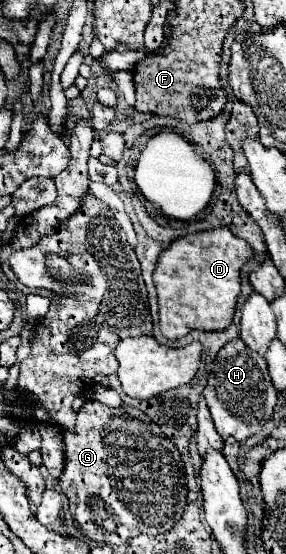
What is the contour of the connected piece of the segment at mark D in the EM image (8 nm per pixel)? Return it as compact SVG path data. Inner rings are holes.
M228 227L180 237L162 251L154 271L158 289L160 331L166 339L176 341L192 329L222 331L232 323L240 295L240 271L252 259L254 251L244 241L232 235Z

